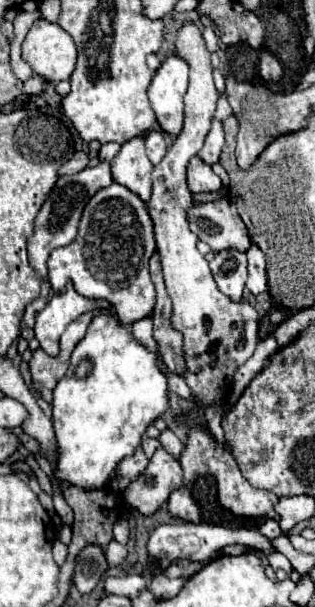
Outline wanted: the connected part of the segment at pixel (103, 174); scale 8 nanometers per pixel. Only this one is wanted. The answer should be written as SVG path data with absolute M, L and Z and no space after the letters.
M100 162L94 168L84 168L78 174L72 176L60 176L54 184L54 188L50 190L46 202L42 204L36 220L34 220L34 234L28 238L28 262L34 268L34 272L38 274L40 280L46 278L46 260L50 256L50 252L54 248L60 246L68 246L70 242L74 242L76 234L78 234L78 224L80 224L80 216L84 206L88 204L88 200L102 188L112 184L112 174L110 174L110 164L108 162Z

